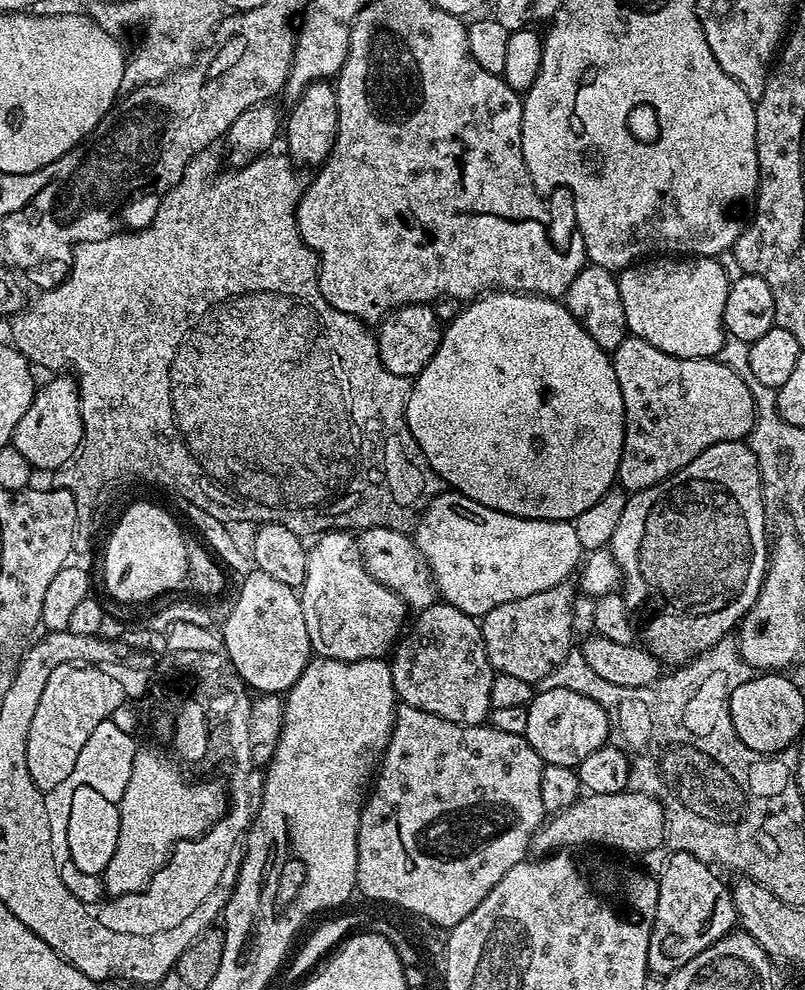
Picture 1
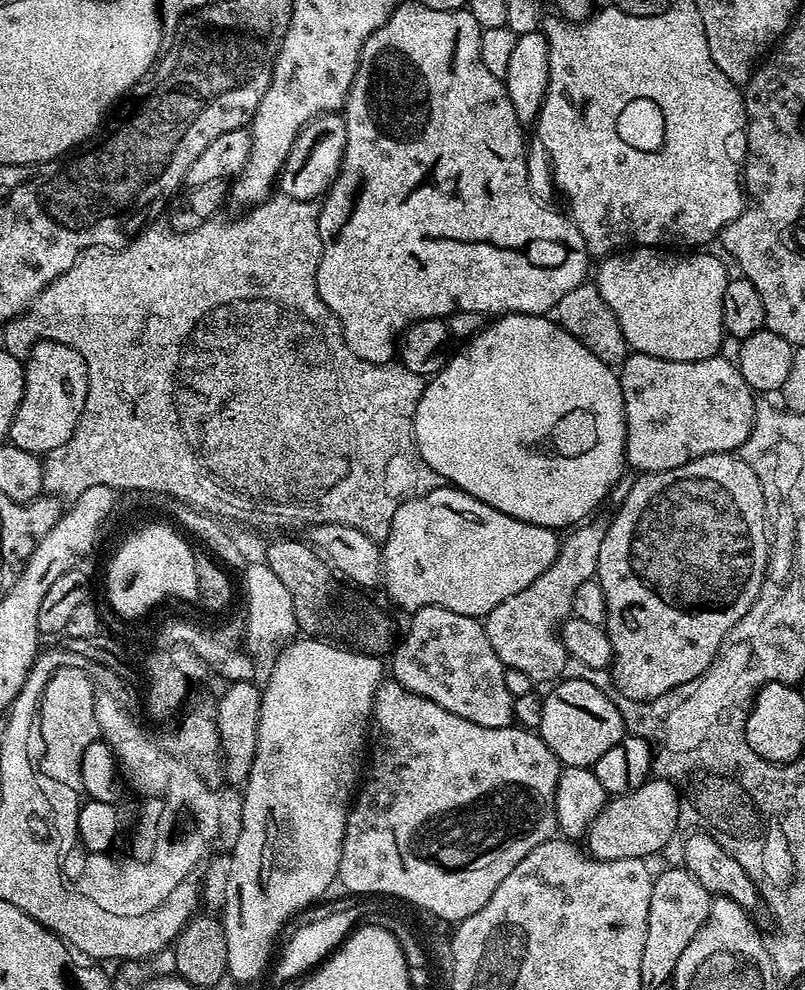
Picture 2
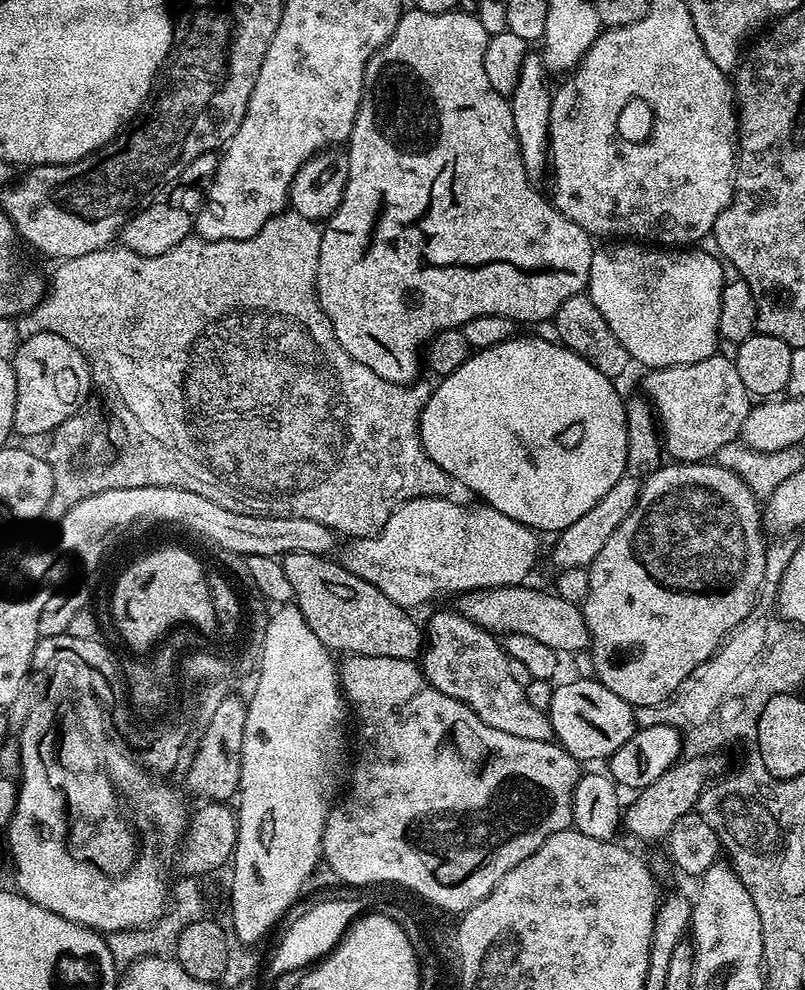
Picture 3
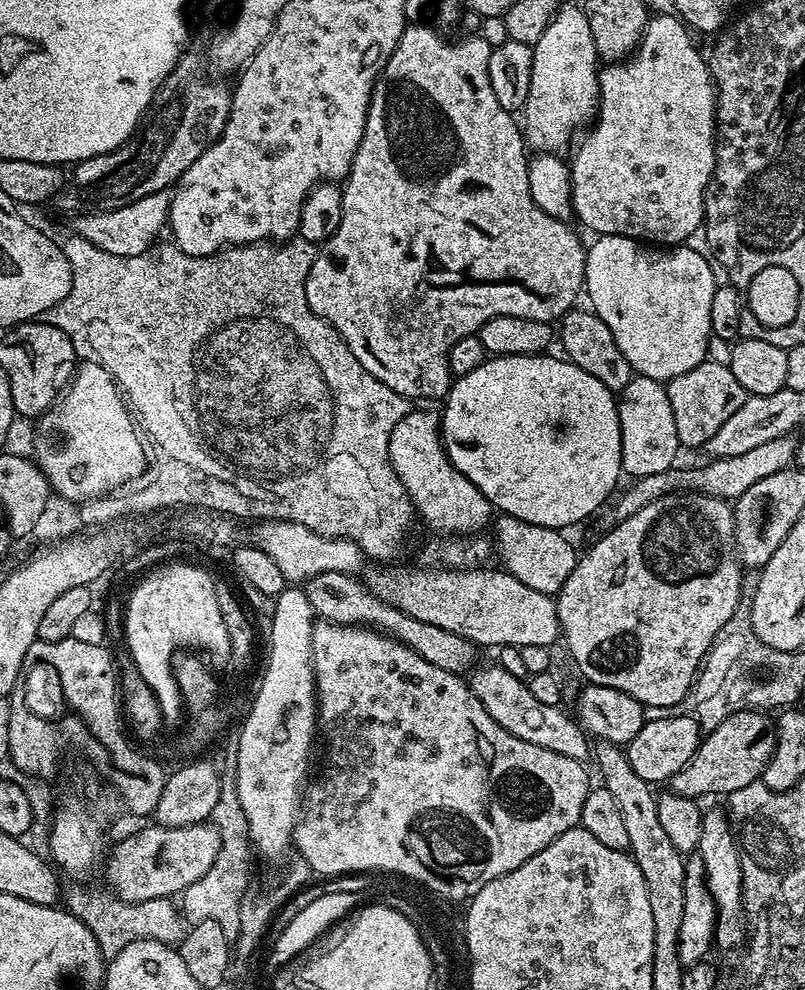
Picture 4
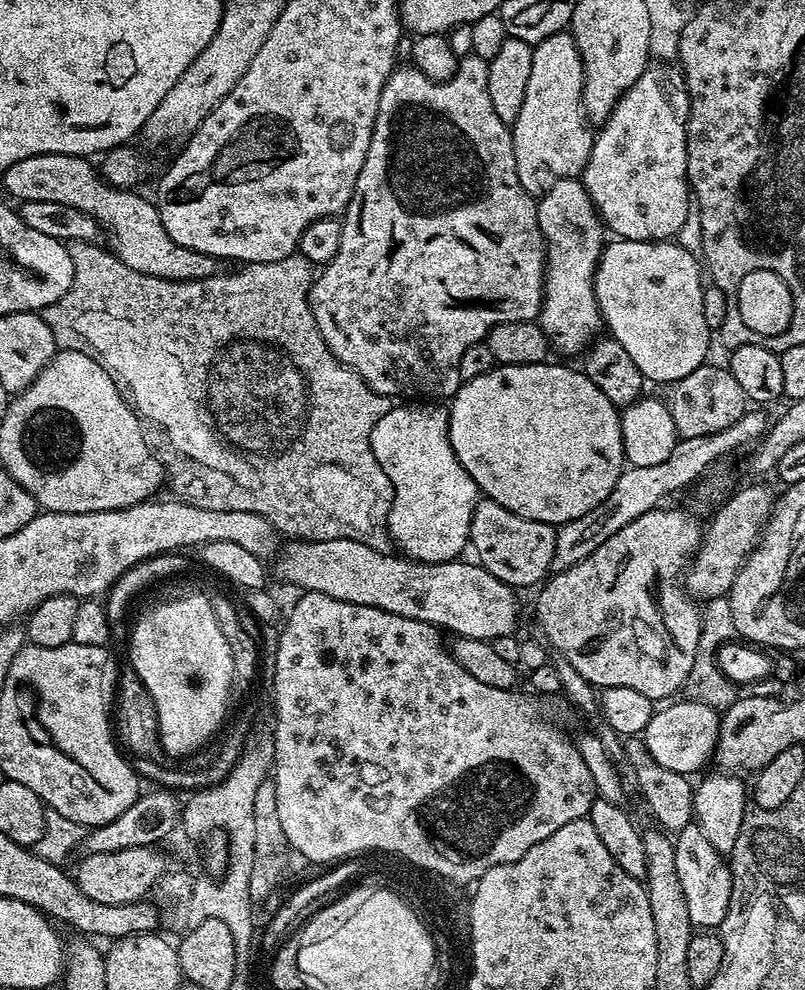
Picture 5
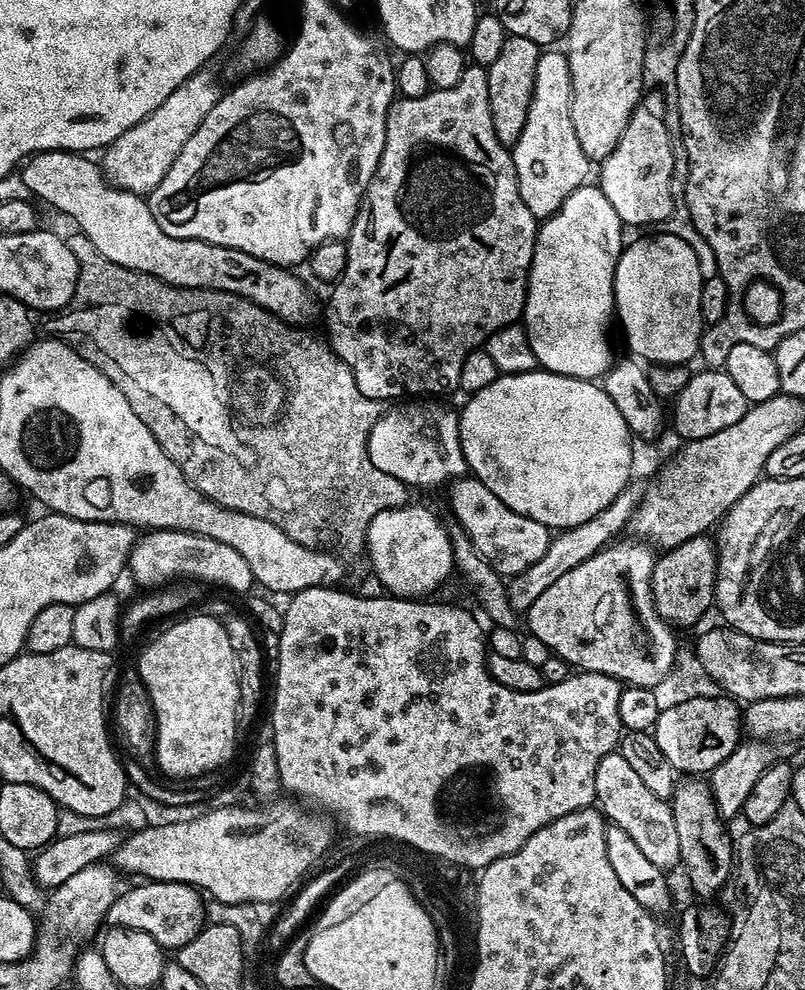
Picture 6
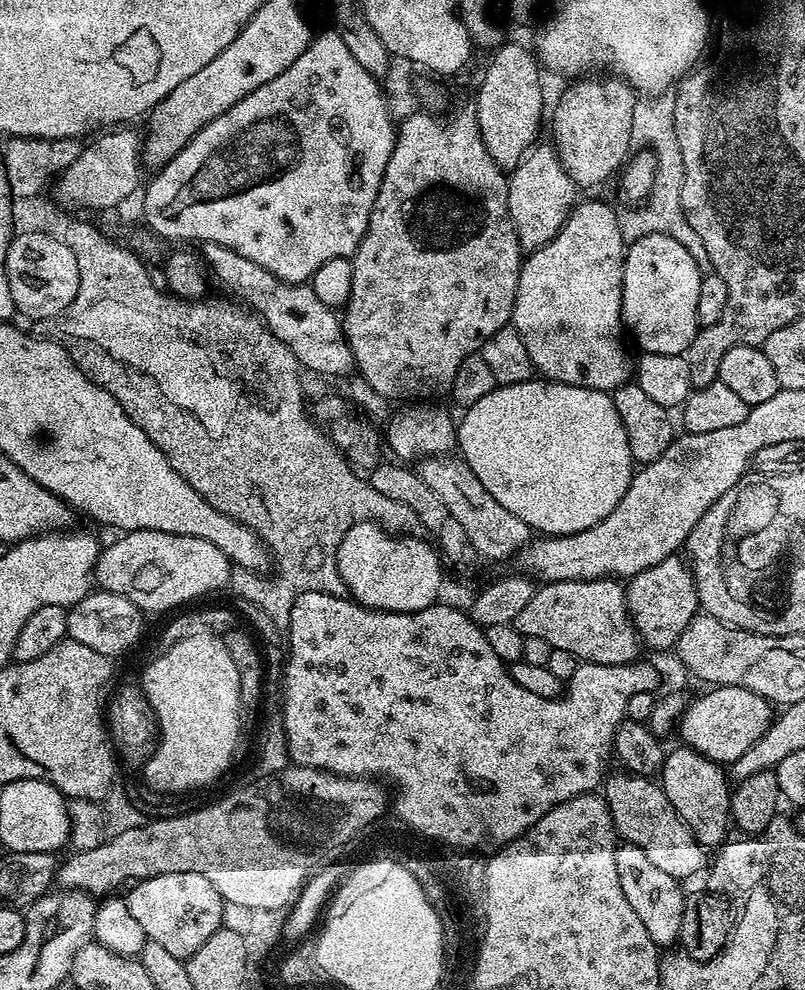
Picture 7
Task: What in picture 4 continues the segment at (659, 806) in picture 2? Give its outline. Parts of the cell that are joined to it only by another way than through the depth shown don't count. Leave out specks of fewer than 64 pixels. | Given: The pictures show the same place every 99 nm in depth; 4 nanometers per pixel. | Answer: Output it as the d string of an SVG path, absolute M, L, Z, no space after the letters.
M763 711L732 713L721 725L711 729L701 739L690 762L686 762L686 766L672 776L671 791L693 798L727 797L728 793L742 790L742 786L750 786L763 777L764 768L770 762L775 745L776 733L771 715Z

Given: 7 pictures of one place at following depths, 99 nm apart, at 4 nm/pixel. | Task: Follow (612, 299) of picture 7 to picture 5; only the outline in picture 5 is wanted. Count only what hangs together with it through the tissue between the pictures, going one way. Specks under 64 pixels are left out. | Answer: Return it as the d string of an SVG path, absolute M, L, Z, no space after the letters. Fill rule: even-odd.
M583 179L554 180L536 200L538 226L546 245L544 301L538 323L549 345L564 356L583 353L602 328L595 294L596 268L606 245L604 221L596 213ZM596 332L596 333L595 333Z

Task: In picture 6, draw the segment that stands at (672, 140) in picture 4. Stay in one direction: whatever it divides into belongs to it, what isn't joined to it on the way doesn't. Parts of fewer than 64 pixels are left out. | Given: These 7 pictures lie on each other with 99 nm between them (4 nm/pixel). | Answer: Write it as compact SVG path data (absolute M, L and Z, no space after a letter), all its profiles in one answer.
M645 95L634 110L618 146L606 159L599 161L600 180L598 186L602 194L614 206L621 224L632 228L648 228L651 224L671 221L672 208L672 171L676 168L678 152L672 149L673 133L668 131L664 121L666 100L663 95Z

